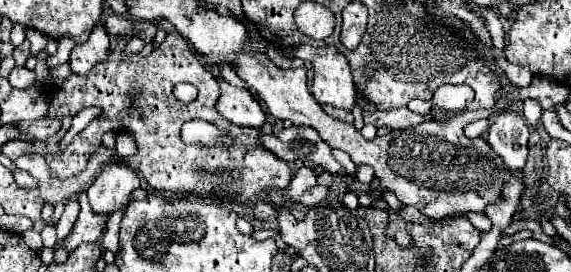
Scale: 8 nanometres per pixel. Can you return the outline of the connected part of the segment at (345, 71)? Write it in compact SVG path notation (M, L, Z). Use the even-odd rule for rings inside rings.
M298 45L294 49L294 57L306 59L312 63L314 79L312 79L312 95L320 105L332 105L340 109L352 109L356 103L356 85L352 79L352 69L348 59L334 47L312 47Z

